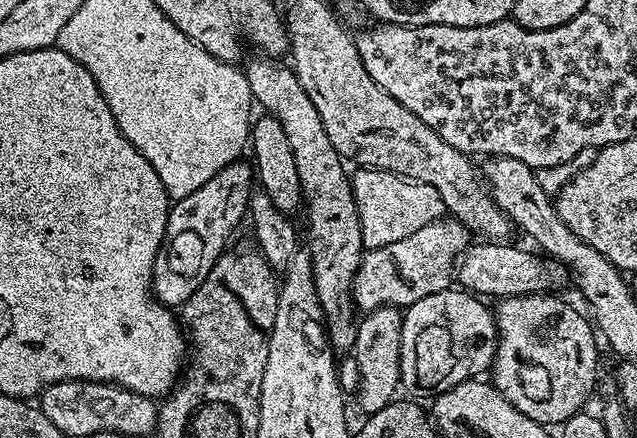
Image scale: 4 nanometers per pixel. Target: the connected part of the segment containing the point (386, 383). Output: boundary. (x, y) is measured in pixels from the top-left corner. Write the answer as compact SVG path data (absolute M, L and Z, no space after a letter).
M378 307L375 311L363 314L357 320L356 341L352 348L352 356L359 366L359 385L356 390L358 407L363 416L374 415L388 404L395 402L397 391L400 391L402 378L400 377L400 337L402 336L403 312L397 307Z

